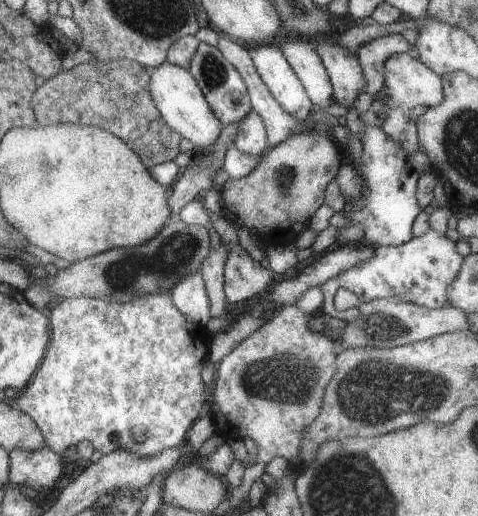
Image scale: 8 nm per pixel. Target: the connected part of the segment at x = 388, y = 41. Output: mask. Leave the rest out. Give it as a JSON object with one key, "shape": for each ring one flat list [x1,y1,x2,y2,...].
{"shape":[[400,34,376,38,358,48,357,60,366,76,366,90,362,93,378,94,384,87,384,64,388,58,408,53,411,45]]}

